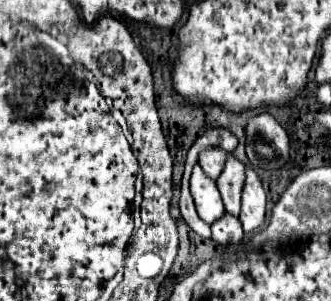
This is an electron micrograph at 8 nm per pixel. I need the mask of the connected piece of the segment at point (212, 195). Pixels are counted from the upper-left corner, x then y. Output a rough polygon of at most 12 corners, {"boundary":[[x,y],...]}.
{"boundary":[[194,165],[190,193],[198,215],[212,225],[224,215],[216,181]]}

